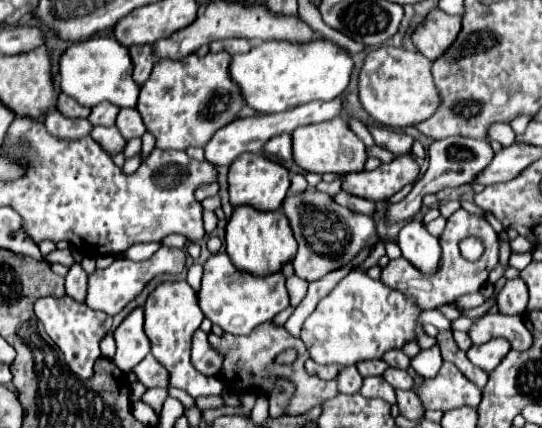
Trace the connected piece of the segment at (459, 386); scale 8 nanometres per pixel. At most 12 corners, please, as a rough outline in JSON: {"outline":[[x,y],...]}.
{"outline":[[453,363],[413,385],[425,409],[477,407],[481,389]]}

